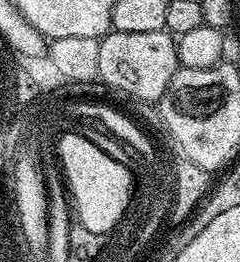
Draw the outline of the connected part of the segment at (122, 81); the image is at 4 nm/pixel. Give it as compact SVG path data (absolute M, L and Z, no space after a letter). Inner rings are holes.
M165 29L152 33L111 30L100 40L98 79L123 96L131 95L142 103L157 104L164 89L168 89L168 81L172 81L178 69L178 44L175 36Z

